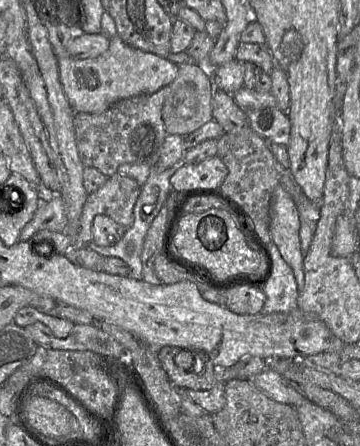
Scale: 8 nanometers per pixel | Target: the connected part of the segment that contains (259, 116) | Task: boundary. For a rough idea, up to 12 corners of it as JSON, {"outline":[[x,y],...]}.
{"outline":[[278,107],[245,111],[262,138],[287,146],[291,122]]}

